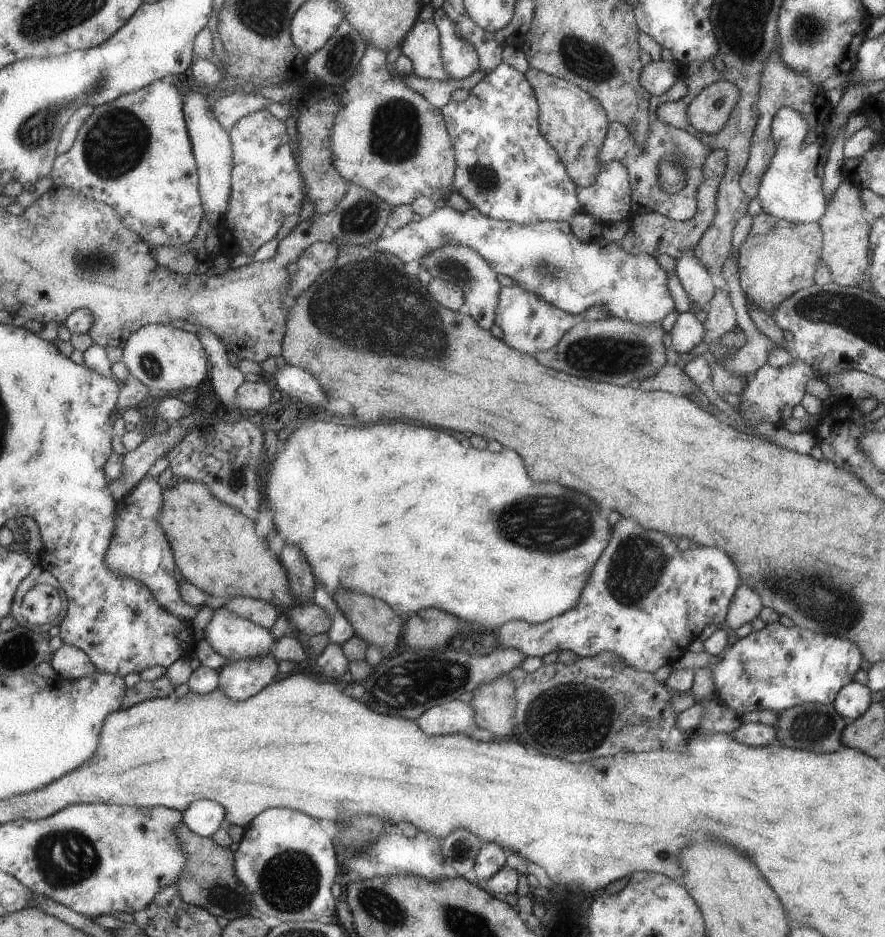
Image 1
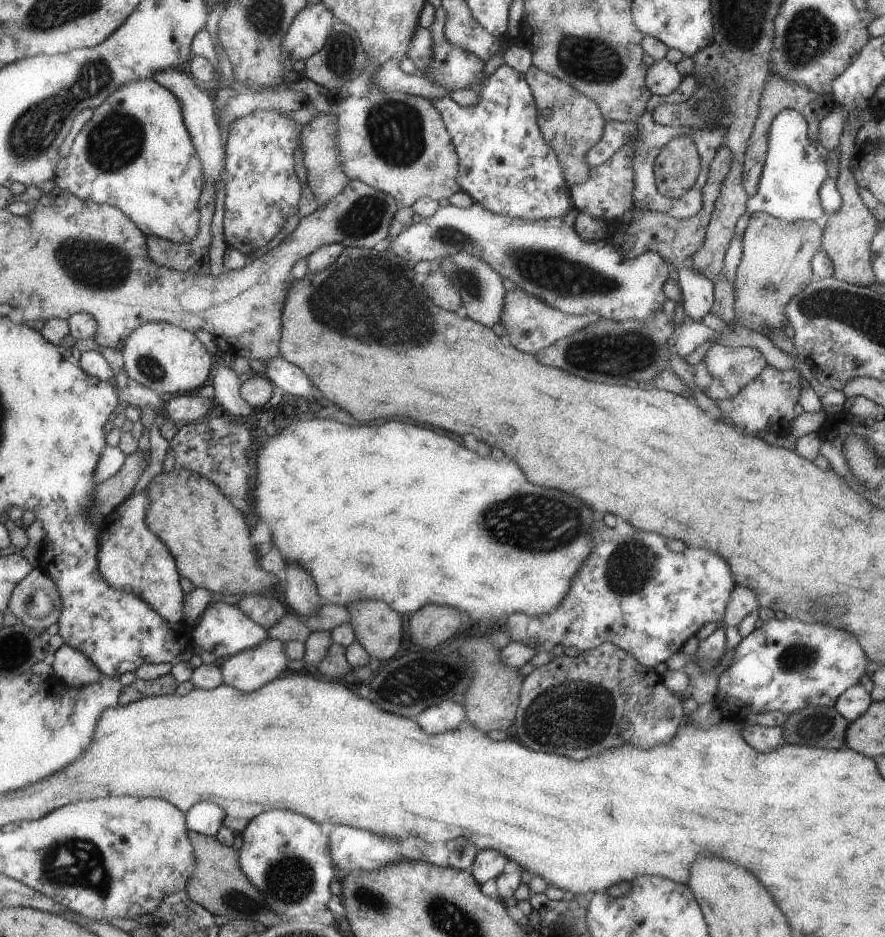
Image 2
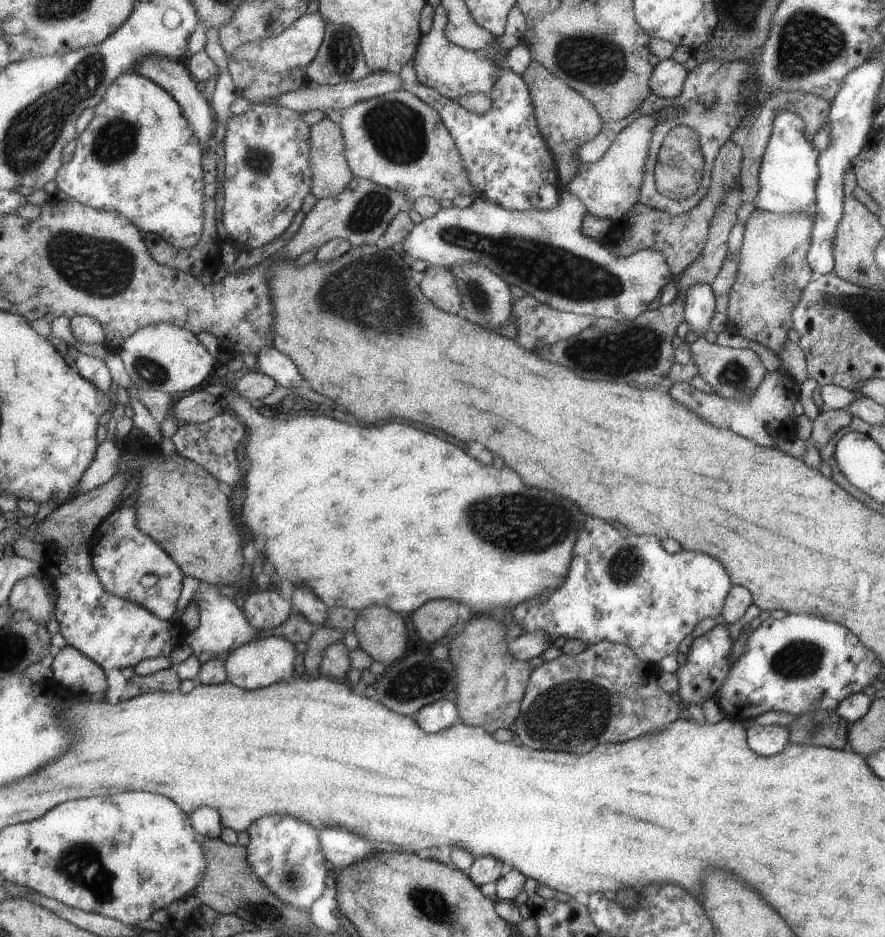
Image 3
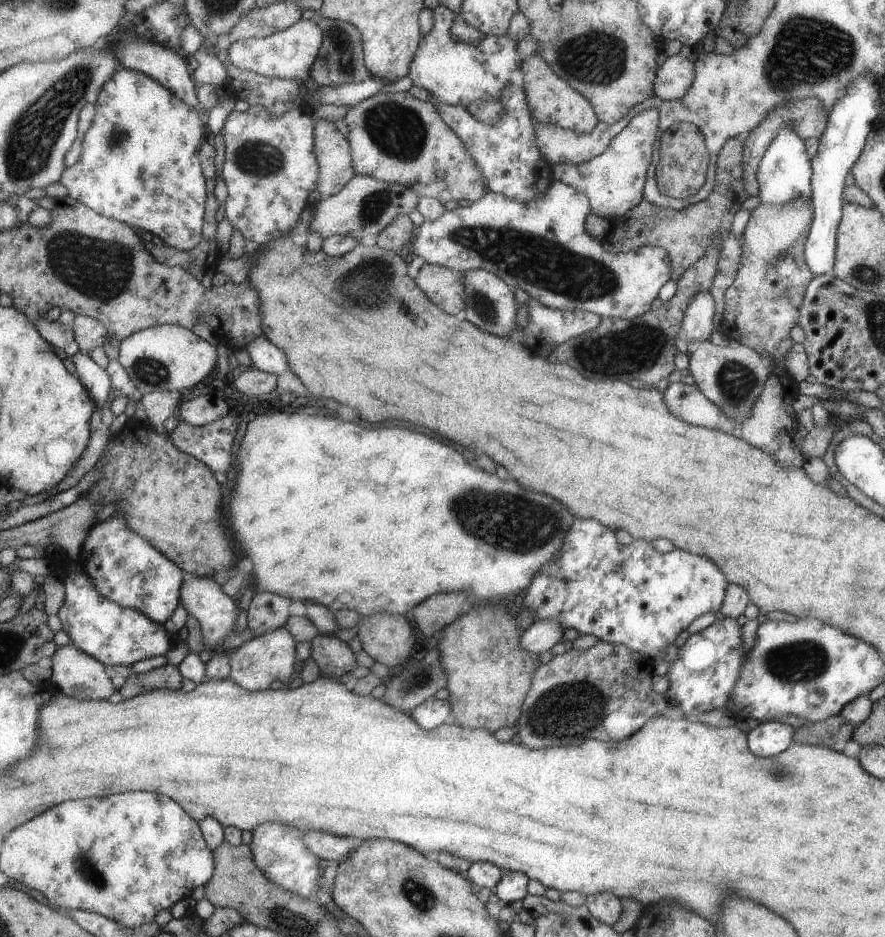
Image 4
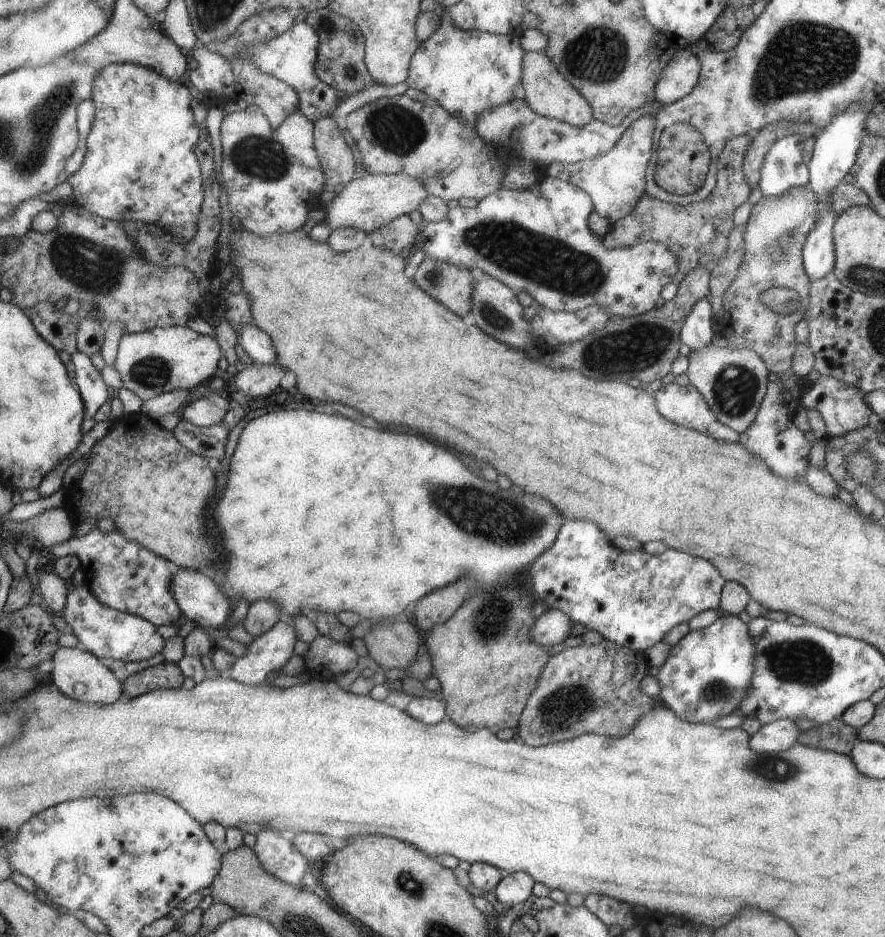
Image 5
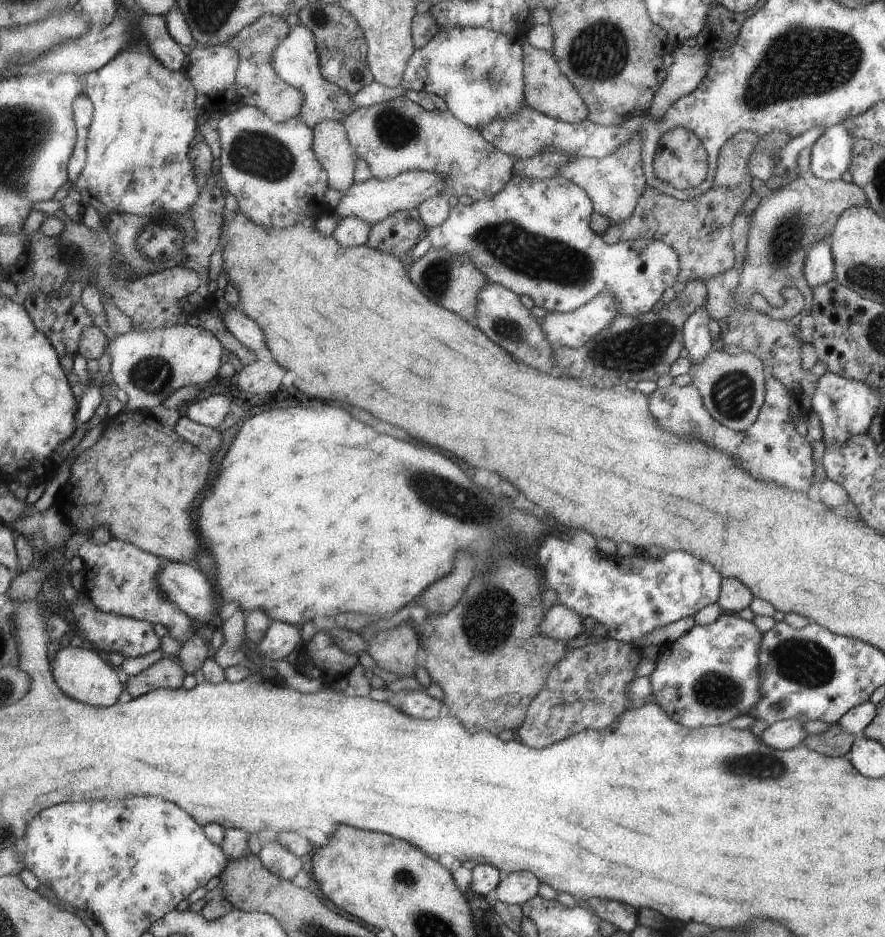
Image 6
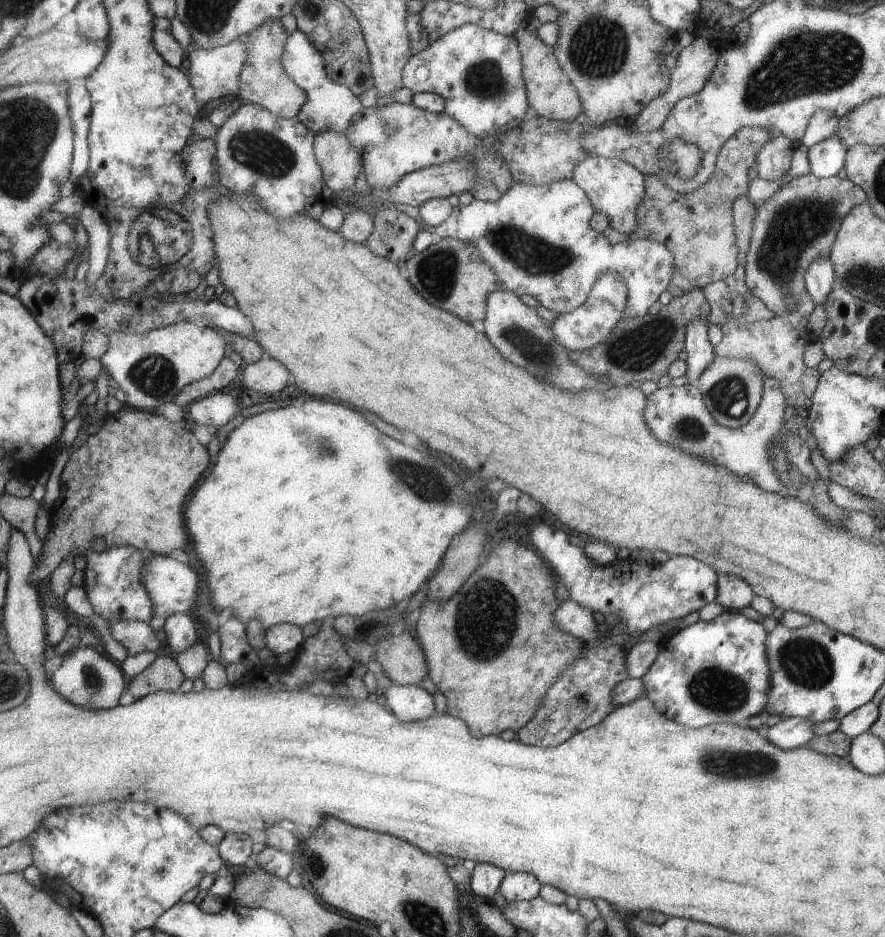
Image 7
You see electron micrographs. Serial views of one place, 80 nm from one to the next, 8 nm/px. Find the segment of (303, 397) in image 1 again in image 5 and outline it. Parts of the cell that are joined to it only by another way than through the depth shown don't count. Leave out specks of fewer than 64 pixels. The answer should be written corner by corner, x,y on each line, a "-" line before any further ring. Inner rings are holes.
253,323
235,326
237,342
243,345
255,363
278,364
277,350
267,333

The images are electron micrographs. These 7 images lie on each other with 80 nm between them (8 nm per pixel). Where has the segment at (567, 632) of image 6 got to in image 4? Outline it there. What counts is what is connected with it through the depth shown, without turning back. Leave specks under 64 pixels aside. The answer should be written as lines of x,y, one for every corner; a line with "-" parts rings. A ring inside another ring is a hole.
557,619
533,621
519,638
519,648
531,654
541,654
561,640
562,626

